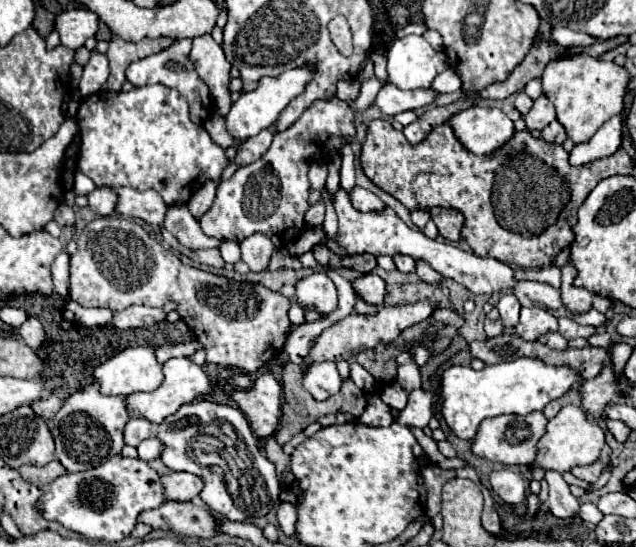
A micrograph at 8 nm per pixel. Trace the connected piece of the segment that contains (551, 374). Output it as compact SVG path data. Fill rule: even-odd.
M528 357L510 363L488 365L482 371L454 365L448 367L440 377L440 397L442 397L440 413L456 437L472 439L482 419L496 417L502 413L528 415L532 411L542 411L552 399L560 397L570 387L582 381L584 379L570 367L552 367L542 363L540 359L528 359Z

